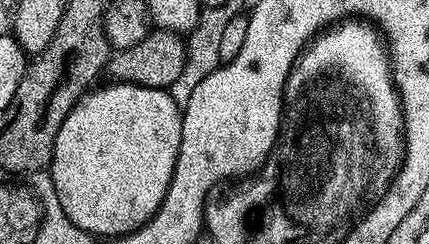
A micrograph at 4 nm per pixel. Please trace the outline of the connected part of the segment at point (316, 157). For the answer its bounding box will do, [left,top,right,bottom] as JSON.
[278,18,404,214]

